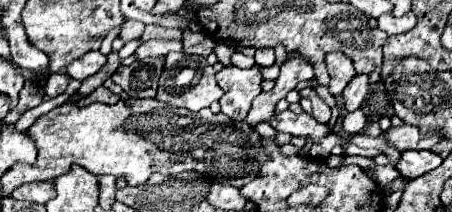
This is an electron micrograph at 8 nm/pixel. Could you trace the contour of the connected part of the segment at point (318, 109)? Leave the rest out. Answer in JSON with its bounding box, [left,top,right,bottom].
[300,89,330,123]

